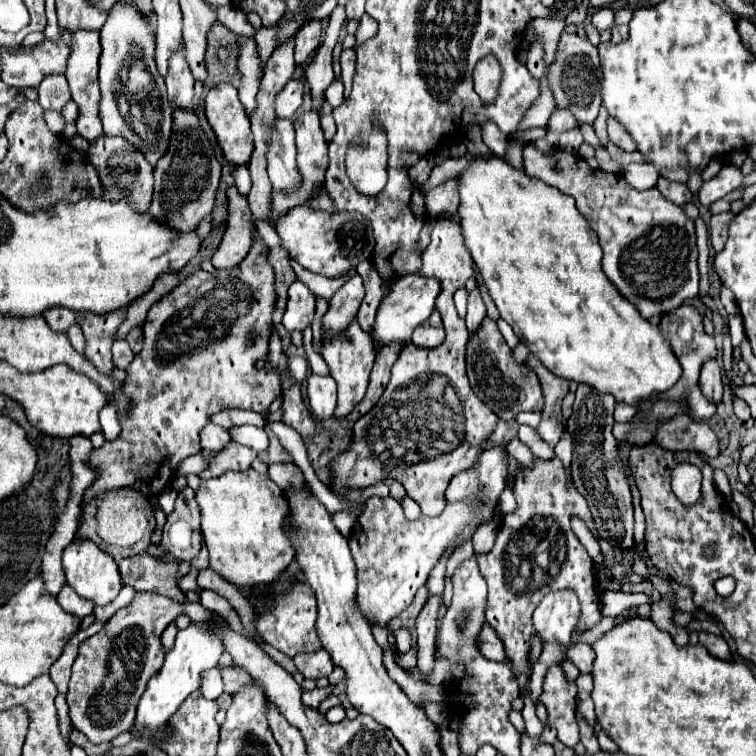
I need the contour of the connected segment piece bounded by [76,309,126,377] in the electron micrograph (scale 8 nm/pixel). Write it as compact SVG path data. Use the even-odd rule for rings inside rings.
M118 309L114 313L106 315L94 315L94 313L78 313L76 321L82 325L84 337L86 337L86 359L90 359L96 369L110 377L112 353L110 347L114 343L114 331L122 325L126 319L126 309Z

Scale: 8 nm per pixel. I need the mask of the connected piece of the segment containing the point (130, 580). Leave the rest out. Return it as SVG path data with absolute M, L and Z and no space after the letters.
M134 555L118 561L120 577L124 585L144 593L166 595L174 601L184 601L184 595L176 587L176 565L160 563L150 555Z

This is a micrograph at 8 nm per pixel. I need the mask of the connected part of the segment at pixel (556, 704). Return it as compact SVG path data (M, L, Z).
M558 665L548 669L540 701L548 709L548 727L558 731L558 739L566 747L576 747L580 739L576 721L576 685L564 679Z

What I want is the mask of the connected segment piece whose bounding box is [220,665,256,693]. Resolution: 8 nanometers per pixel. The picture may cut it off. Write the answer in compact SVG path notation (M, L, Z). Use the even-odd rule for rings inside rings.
M234 665L220 669L220 673L222 673L222 679L224 679L224 691L226 691L226 693L234 693L234 691L238 691L242 685L256 683L248 673L244 673L242 669L238 669L238 667L234 667Z

